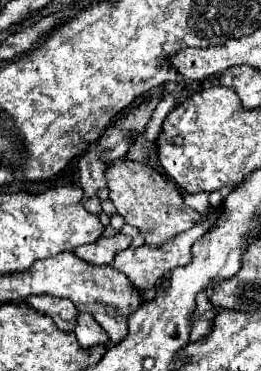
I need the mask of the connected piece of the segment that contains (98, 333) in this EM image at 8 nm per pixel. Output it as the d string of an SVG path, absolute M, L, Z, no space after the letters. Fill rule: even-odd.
M87 313L77 315L77 325L75 325L73 333L75 333L81 347L93 347L93 345L99 345L99 343L109 343L107 333Z

